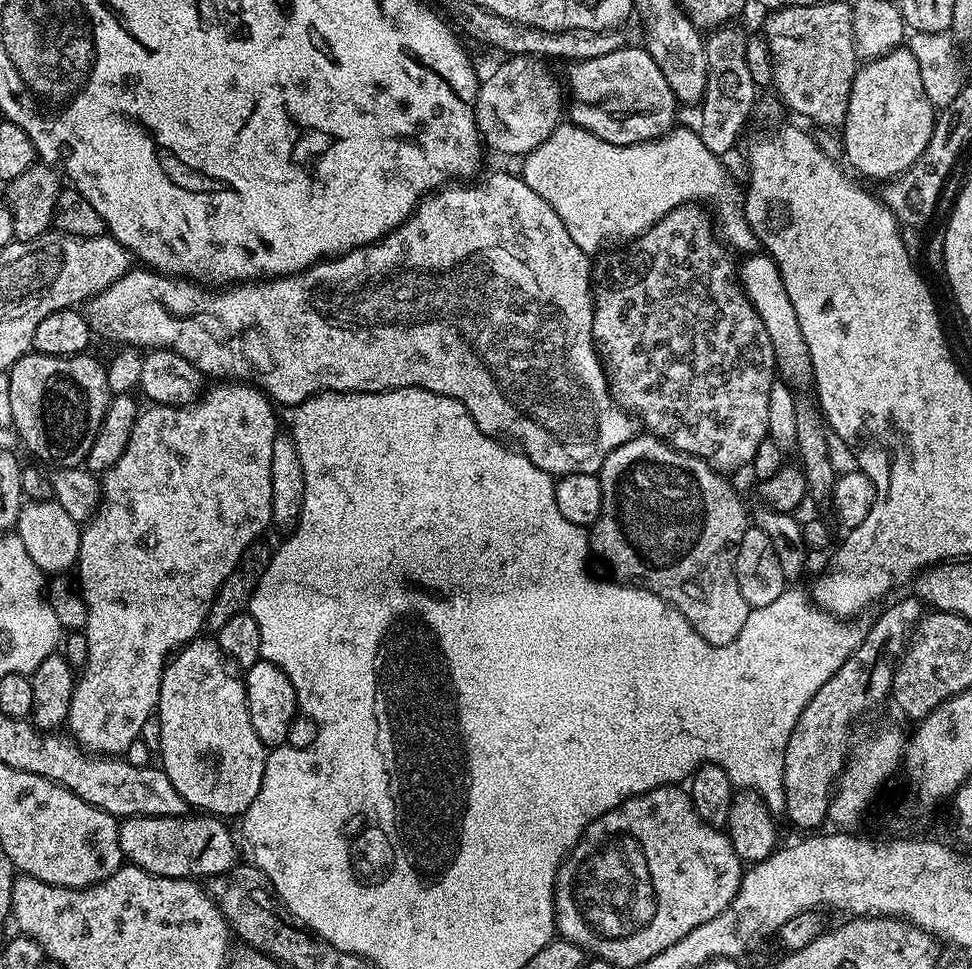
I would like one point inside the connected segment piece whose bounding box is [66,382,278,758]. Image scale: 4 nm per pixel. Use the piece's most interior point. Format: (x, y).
(190, 494)

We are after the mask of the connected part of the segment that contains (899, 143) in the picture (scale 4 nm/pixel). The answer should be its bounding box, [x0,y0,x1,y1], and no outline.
[842,46,936,182]

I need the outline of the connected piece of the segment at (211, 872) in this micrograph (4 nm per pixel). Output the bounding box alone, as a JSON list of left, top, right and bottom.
[119,814,237,880]

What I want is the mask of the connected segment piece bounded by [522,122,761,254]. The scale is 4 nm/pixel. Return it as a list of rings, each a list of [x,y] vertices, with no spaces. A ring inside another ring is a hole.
[[[561,122],[556,125],[556,128],[543,140],[537,148],[527,153],[523,157],[522,163],[524,163],[524,172],[522,171],[523,180],[537,192],[546,202],[550,202],[550,206],[558,214],[558,218],[562,218],[562,222],[566,226],[566,230],[570,234],[570,238],[574,238],[574,242],[578,242],[578,246],[583,252],[589,254],[595,254],[604,243],[607,242],[610,236],[628,236],[627,238],[635,238],[641,236],[647,228],[654,226],[658,221],[667,214],[667,212],[673,212],[675,208],[682,208],[691,205],[693,202],[704,202],[707,196],[712,196],[712,200],[716,203],[716,216],[715,219],[720,219],[718,228],[718,236],[721,241],[730,242],[731,247],[742,252],[741,254],[755,253],[757,249],[761,247],[761,242],[757,239],[756,235],[752,232],[752,227],[748,224],[748,219],[744,217],[744,206],[741,197],[736,196],[734,189],[728,185],[728,176],[724,173],[721,157],[713,154],[710,150],[706,150],[706,142],[702,142],[699,131],[693,130],[692,132],[688,128],[680,128],[681,126],[673,127],[672,131],[667,136],[662,136],[658,140],[646,140],[642,144],[611,144],[605,140],[599,140],[593,132],[588,132],[584,128],[579,128],[576,124],[571,122]]]

